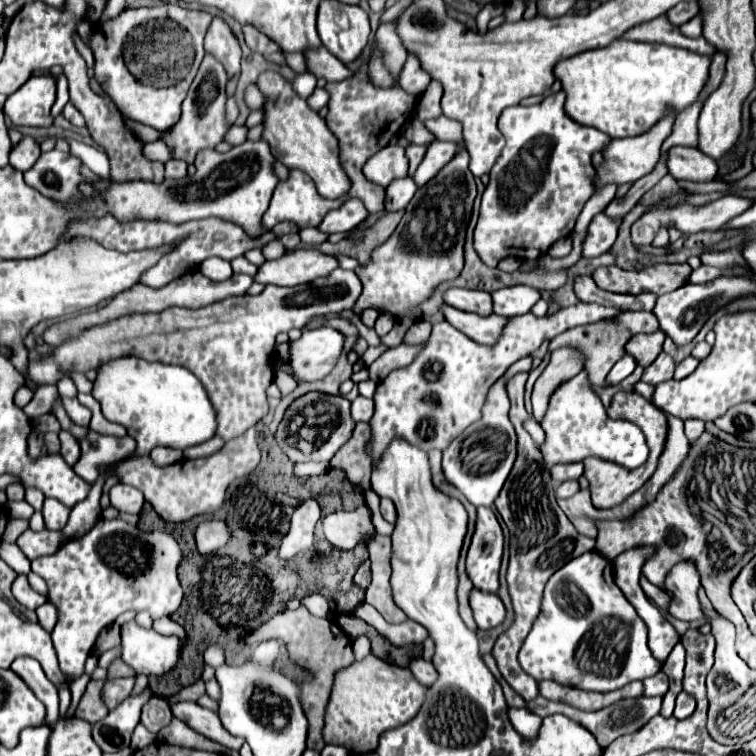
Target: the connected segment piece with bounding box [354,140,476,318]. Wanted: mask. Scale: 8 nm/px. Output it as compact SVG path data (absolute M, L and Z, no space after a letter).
M460 140L460 146L458 154L428 184L416 190L396 232L372 252L372 262L366 268L356 268L364 290L354 312L374 306L390 312L394 318L404 314L420 316L418 304L432 294L434 286L460 274L464 266L466 226L476 198L476 182L472 172L468 172L470 156L464 140Z

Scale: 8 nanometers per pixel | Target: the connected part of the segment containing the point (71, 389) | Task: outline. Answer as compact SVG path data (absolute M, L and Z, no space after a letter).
M69 377L60 380L56 386L61 397L75 397L77 395L77 388Z

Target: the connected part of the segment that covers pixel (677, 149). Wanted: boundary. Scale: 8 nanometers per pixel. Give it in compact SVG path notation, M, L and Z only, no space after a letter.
M674 146L666 156L668 174L676 180L688 182L710 182L718 174L718 164L704 156L698 148L690 146Z

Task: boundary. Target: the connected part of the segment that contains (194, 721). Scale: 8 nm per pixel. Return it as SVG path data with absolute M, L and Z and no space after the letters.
M172 702L170 704L170 710L176 718L180 718L184 724L188 724L192 730L204 734L206 738L214 740L214 742L220 742L222 746L228 746L232 750L238 750L244 740L242 738L236 738L232 736L230 732L224 730L218 714L214 710L208 710L208 708L202 708L200 704L196 702Z

